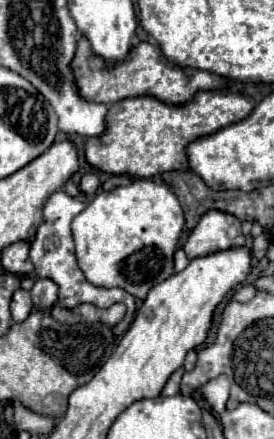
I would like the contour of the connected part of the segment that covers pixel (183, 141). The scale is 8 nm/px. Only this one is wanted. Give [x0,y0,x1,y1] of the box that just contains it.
[86,91,254,177]

